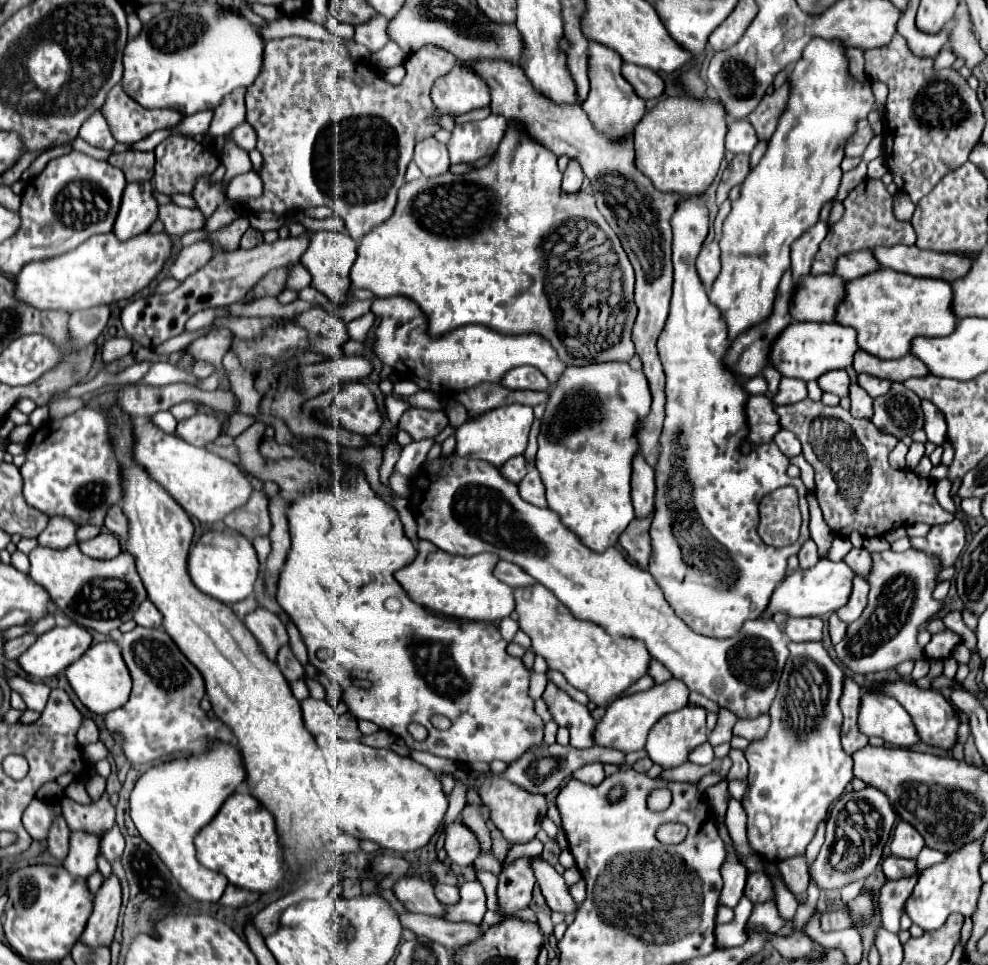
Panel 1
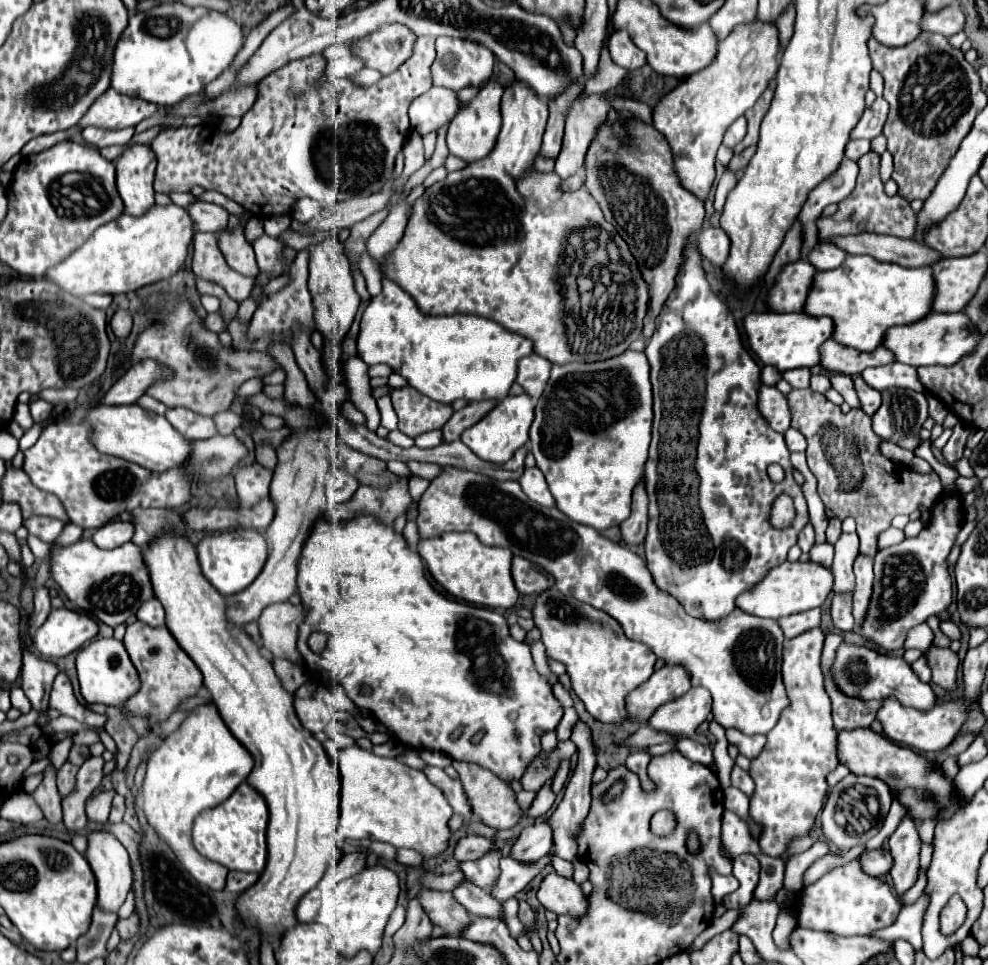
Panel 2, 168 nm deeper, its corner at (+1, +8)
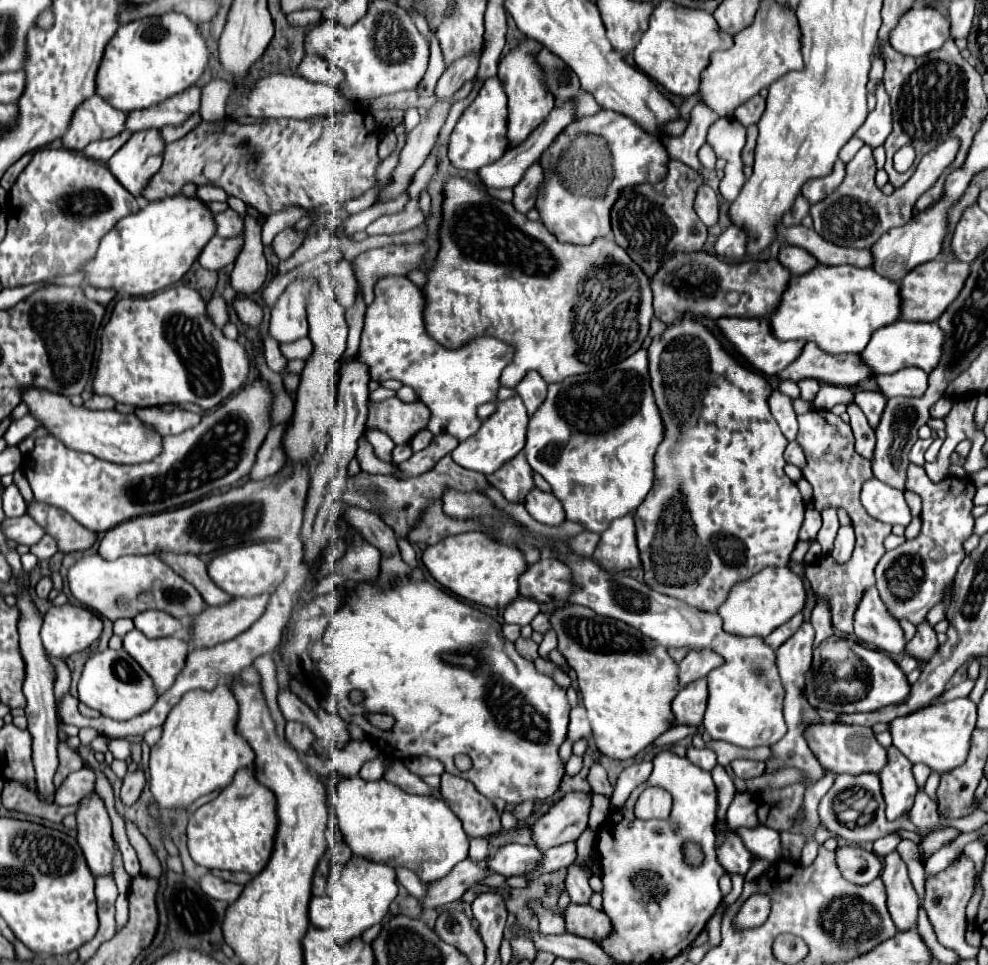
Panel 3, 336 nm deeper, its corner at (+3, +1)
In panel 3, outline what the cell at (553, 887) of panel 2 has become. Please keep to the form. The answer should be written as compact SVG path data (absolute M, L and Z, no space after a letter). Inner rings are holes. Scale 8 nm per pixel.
M569 904L569 908L565 910L565 922L567 922L567 932L589 940L601 940L613 932L609 916L591 906Z

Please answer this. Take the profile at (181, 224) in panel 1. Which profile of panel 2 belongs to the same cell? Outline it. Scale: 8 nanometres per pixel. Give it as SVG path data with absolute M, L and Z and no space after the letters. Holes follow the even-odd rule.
M191 203L185 207L189 217L193 219L193 229L195 233L201 233L201 231L219 231L227 225L227 217L229 213L219 207L219 205L213 205L213 203Z

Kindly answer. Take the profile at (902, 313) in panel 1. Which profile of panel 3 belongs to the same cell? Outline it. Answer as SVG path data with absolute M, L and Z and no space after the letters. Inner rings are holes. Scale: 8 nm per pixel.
M819 264L801 276L791 276L779 306L769 316L769 326L777 340L809 340L829 354L861 354L871 338L871 332L893 324L895 320L899 320L899 284L881 278L871 268Z

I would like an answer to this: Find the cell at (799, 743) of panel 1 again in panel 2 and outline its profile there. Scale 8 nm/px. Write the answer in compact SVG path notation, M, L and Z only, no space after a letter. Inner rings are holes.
M811 629L785 641L783 683L789 705L781 711L777 725L767 733L761 755L751 759L749 773L755 781L755 793L751 795L749 815L753 823L761 825L759 847L771 857L781 857L793 839L809 835L827 799L827 775L839 765L831 699L821 673L823 641L825 633L821 629Z

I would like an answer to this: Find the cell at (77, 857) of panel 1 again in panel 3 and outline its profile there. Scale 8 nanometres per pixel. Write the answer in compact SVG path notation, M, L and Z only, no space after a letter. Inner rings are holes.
M87 768L71 772L55 792L55 804L69 806L77 804L85 794L95 790L95 774Z

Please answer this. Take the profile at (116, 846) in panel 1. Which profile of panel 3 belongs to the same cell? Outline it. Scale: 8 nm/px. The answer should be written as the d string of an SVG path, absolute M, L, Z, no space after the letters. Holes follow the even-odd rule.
M135 770L135 772L129 772L125 778L123 778L123 788L121 788L121 800L125 804L133 804L137 802L137 798L141 796L145 788L145 774L143 770Z

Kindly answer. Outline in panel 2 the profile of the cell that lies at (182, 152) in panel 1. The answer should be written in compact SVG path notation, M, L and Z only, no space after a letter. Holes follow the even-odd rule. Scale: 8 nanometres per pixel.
M419 37L413 47L413 55L387 79L371 87L359 87L345 79L341 85L323 83L327 59L319 55L289 61L279 71L259 81L259 95L255 105L243 115L241 125L233 133L213 133L209 141L207 127L165 127L153 139L151 149L157 157L155 191L157 193L189 193L197 183L205 189L213 189L237 201L253 217L285 215L295 201L309 197L325 205L353 197L369 197L383 191L395 169L395 157L403 151L403 143L411 131L407 109L415 97L431 89L431 63L435 61L435 39Z

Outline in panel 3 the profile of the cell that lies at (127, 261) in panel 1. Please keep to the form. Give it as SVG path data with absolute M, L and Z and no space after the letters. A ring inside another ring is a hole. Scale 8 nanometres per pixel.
M181 192L175 196L169 196L169 198L161 198L157 202L149 202L137 214L119 220L115 230L109 232L101 240L97 256L81 268L81 272L87 274L85 284L93 284L97 288L113 288L117 292L121 292L121 288L123 288L125 296L147 296L147 294L159 292L159 290L175 284L191 268L191 264L197 260L201 250L207 246L207 242L215 236L217 224L213 220L213 216L215 214L209 210L209 206L201 198L197 198L197 196L189 198Z

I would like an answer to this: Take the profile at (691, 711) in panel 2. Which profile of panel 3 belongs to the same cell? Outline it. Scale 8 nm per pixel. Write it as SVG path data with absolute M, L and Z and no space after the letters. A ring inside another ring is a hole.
M699 678L689 682L673 700L673 714L675 724L689 724L697 726L703 722L703 714L707 708L707 678Z

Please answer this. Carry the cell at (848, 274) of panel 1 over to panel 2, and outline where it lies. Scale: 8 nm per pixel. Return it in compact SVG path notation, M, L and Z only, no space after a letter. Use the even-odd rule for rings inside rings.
M817 243L815 249L811 251L811 255L807 257L819 271L829 271L835 267L841 267L843 261L847 259L847 253L843 249L839 249L833 243Z

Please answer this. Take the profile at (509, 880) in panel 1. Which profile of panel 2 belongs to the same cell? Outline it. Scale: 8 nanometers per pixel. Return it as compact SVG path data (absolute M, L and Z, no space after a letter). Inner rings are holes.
M537 823L521 831L519 839L511 849L511 857L517 859L519 863L533 865L549 853L551 845L553 845L551 827L547 827L547 823Z

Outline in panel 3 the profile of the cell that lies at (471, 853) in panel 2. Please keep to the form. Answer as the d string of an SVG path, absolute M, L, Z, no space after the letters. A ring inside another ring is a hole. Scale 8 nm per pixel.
M507 844L493 854L489 860L489 868L503 876L527 876L535 870L541 860L541 852L535 846L523 844Z

